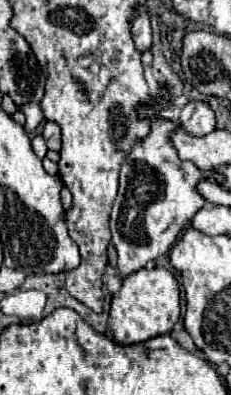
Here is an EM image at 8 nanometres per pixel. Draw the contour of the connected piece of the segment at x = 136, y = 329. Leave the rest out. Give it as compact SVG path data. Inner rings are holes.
M140 268L124 278L120 292L112 296L110 304L110 330L114 342L136 344L148 338L168 334L180 318L180 286L174 274L166 268Z

